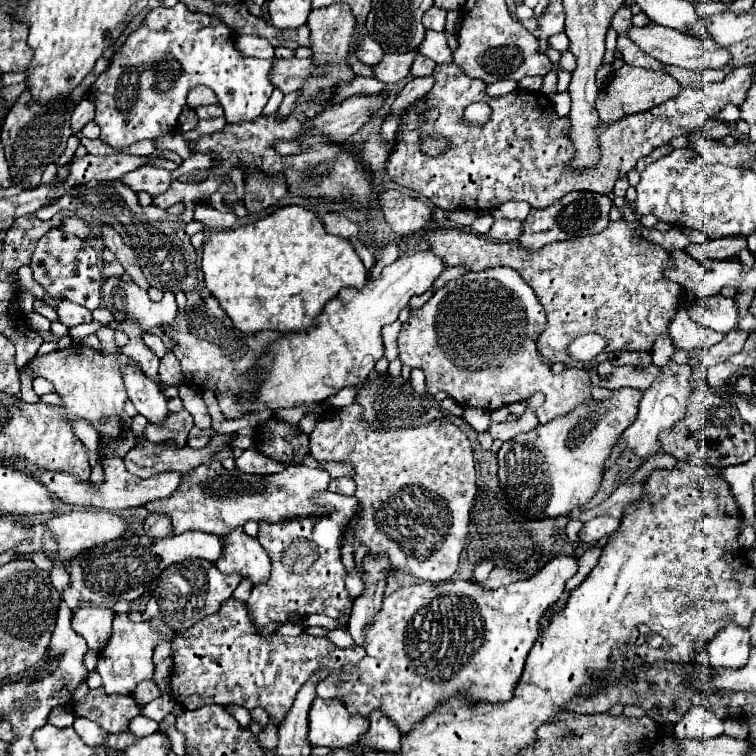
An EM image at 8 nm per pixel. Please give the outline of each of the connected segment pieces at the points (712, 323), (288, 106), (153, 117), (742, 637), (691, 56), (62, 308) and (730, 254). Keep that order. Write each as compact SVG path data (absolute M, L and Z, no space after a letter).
M721 294L709 298L707 302L697 302L689 310L689 314L703 328L711 328L721 334L737 330L737 324L739 324L739 310L737 310L735 300L725 298Z
M297 90L297 92L291 92L291 94L285 94L285 98L283 98L283 102L281 102L279 110L277 110L277 118L285 120L285 118L293 112L295 102L297 102L297 98L299 98L299 96L301 96L301 92L299 92L299 90Z
M177 2L173 8L153 8L147 12L141 26L131 32L119 52L113 56L109 68L95 80L89 90L89 100L95 104L95 122L101 126L99 140L109 144L115 150L123 150L139 140L153 140L161 134L169 134L177 128L179 114L185 108L187 92L199 84L211 88L219 104L225 108L225 118L229 124L253 120L265 108L273 84L271 84L271 60L245 58L235 50L235 34L223 22L213 16L191 12L183 2Z
M735 624L725 626L709 644L711 668L741 668L749 660L749 632Z
M649 24L645 28L631 28L629 30L629 38L641 46L641 50L645 50L647 54L651 54L653 58L657 58L663 64L673 64L685 70L703 70L703 68L725 68L731 64L731 54L727 48L711 42L711 40L699 40L695 36L685 36L677 30L669 30L657 24Z
M59 302L57 304L57 314L59 314L59 320L69 328L79 326L83 322L93 322L91 312L85 310L85 306L75 304L75 302Z
M725 236L719 240L707 240L703 244L689 244L685 248L685 252L693 258L697 258L699 262L703 260L727 260L727 258L735 258L741 250L747 248L747 238L745 236Z

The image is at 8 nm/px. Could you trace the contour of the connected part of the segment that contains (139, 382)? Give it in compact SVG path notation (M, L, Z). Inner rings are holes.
M125 368L125 388L129 400L135 404L137 412L147 418L149 424L157 424L157 426L165 424L169 416L169 408L167 408L169 400L161 394L161 390L153 380L149 380L145 374L133 368Z

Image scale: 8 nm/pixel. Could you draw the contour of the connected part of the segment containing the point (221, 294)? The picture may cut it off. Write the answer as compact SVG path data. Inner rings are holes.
M297 204L281 206L273 214L245 226L209 234L207 242L203 244L201 270L207 290L219 300L221 308L241 332L311 330L313 320L321 314L325 304L337 296L341 288L361 288L367 282L367 270L353 250L353 244L339 236L327 234L317 214Z

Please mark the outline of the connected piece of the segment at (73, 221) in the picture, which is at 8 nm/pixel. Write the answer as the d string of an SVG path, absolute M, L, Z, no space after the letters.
M65 216L63 224L61 224L61 230L65 230L67 234L75 234L83 240L89 240L89 236L93 232L93 226L89 222L85 222L83 218L79 218L79 216Z

